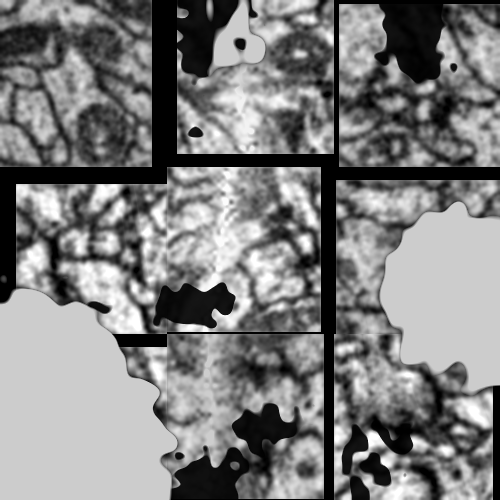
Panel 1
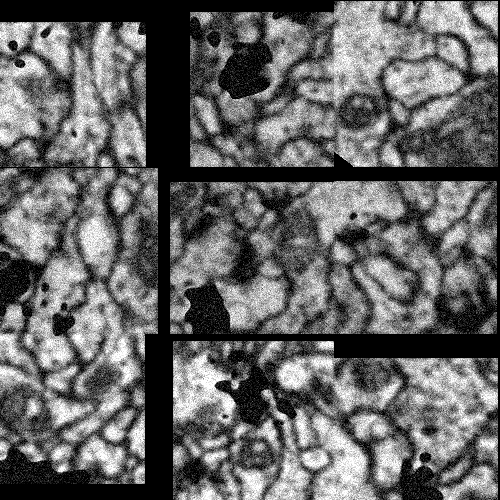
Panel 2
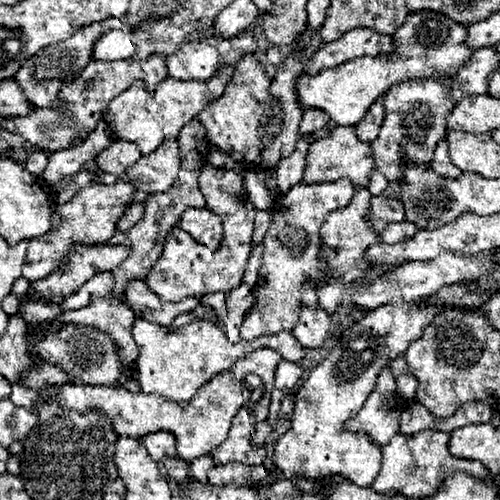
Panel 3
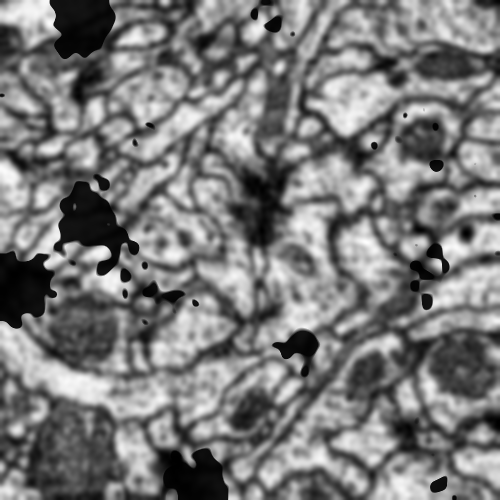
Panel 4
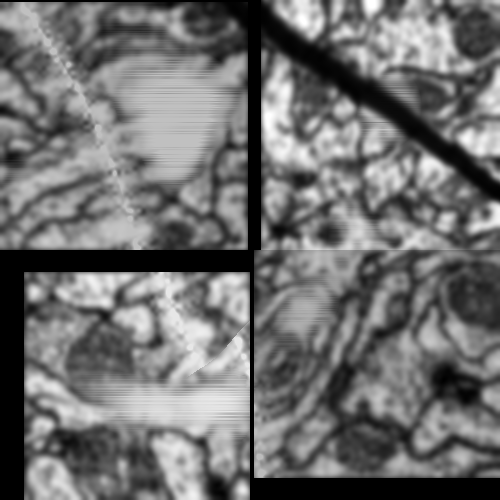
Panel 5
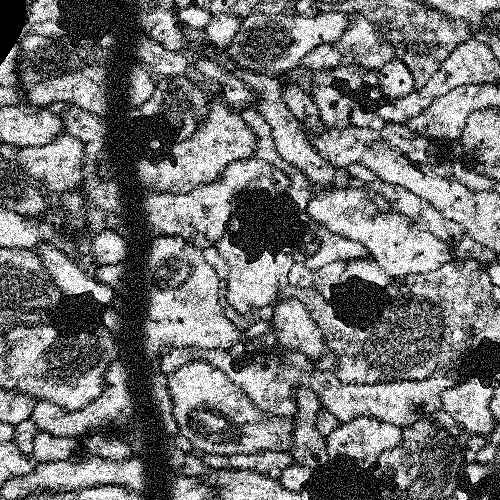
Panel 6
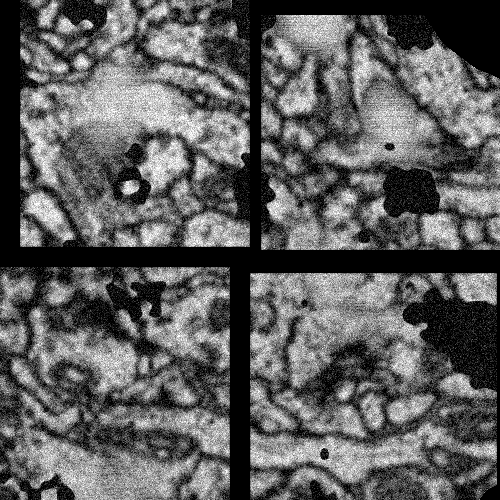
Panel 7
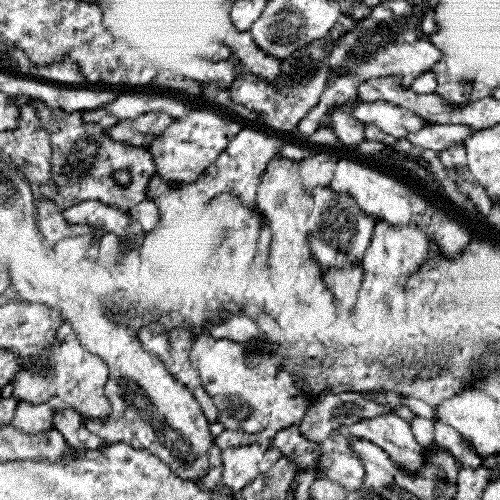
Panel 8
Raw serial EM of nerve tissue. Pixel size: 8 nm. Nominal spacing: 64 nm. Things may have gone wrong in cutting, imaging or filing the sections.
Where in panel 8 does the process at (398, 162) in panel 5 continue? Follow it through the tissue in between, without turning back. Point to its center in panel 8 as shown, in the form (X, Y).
(395, 46)

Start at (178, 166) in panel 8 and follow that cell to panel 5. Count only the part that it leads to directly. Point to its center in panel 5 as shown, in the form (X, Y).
(270, 118)

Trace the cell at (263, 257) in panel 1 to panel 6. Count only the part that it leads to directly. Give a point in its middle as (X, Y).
(309, 245)

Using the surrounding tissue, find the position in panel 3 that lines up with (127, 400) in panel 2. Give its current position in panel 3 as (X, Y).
(386, 106)

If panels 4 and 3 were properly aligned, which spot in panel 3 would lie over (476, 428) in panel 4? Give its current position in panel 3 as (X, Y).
(470, 406)

